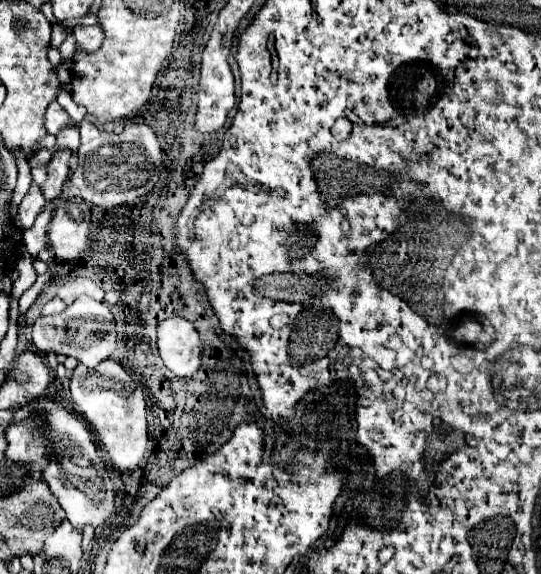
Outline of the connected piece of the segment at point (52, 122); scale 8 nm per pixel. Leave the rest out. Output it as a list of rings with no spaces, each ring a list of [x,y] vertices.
[[[57,101],[49,103],[47,113],[45,113],[45,129],[47,129],[47,133],[57,135],[57,131],[61,131],[61,129],[63,129],[65,125],[69,125],[69,123],[71,123],[71,119],[69,119],[69,115],[65,113],[65,109],[63,109]]]

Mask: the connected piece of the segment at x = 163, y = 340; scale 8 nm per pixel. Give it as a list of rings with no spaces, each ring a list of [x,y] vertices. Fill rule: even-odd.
[[[171,317],[157,327],[157,349],[169,371],[187,377],[201,367],[201,341],[195,327],[183,317]]]

